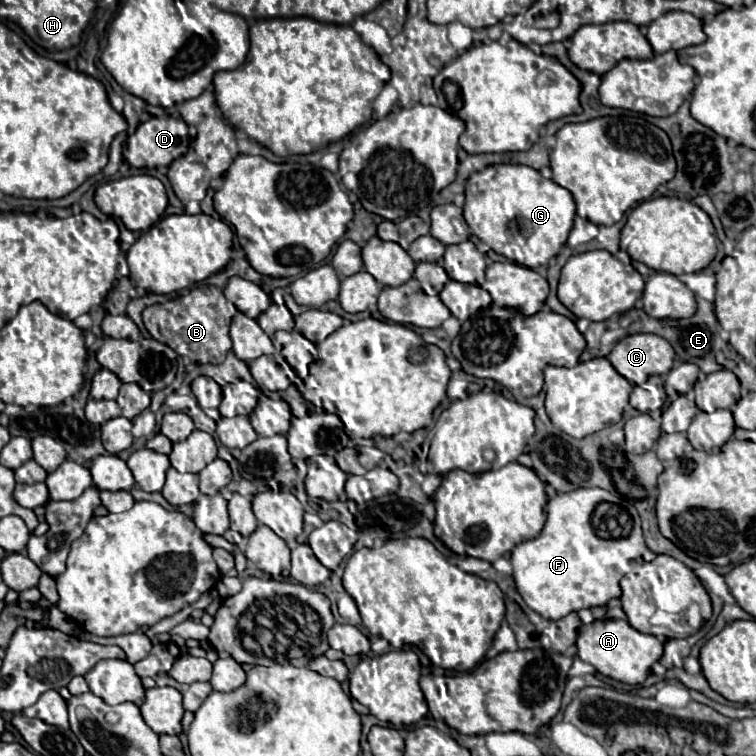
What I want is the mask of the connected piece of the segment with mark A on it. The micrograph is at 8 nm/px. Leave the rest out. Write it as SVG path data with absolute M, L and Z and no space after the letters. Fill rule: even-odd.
M601 619L593 621L591 625L581 625L575 645L577 645L577 655L585 663L593 665L605 677L623 681L627 685L643 683L651 671L651 665L663 655L663 643L659 643L655 635L639 633L629 625L629 621L621 619Z

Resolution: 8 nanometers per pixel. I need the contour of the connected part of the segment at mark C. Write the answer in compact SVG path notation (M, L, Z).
M637 333L621 339L607 355L611 365L635 385L645 383L649 375L671 371L675 351L669 341L653 333Z

